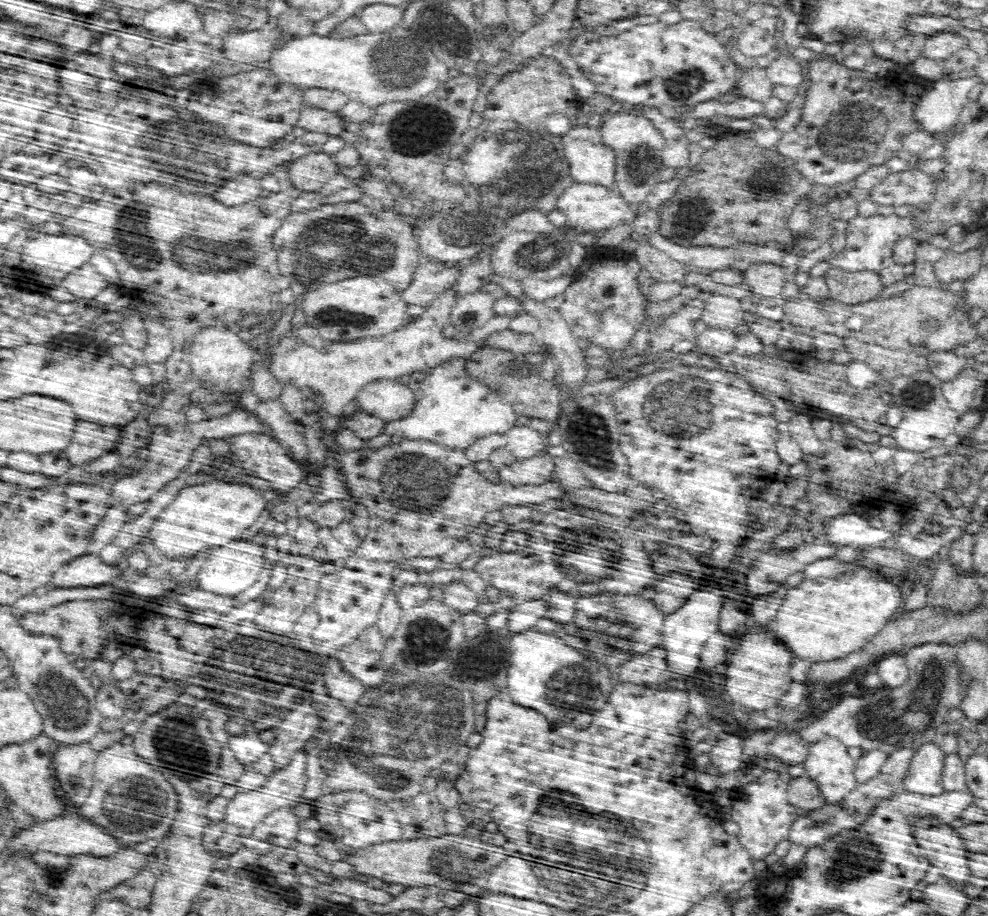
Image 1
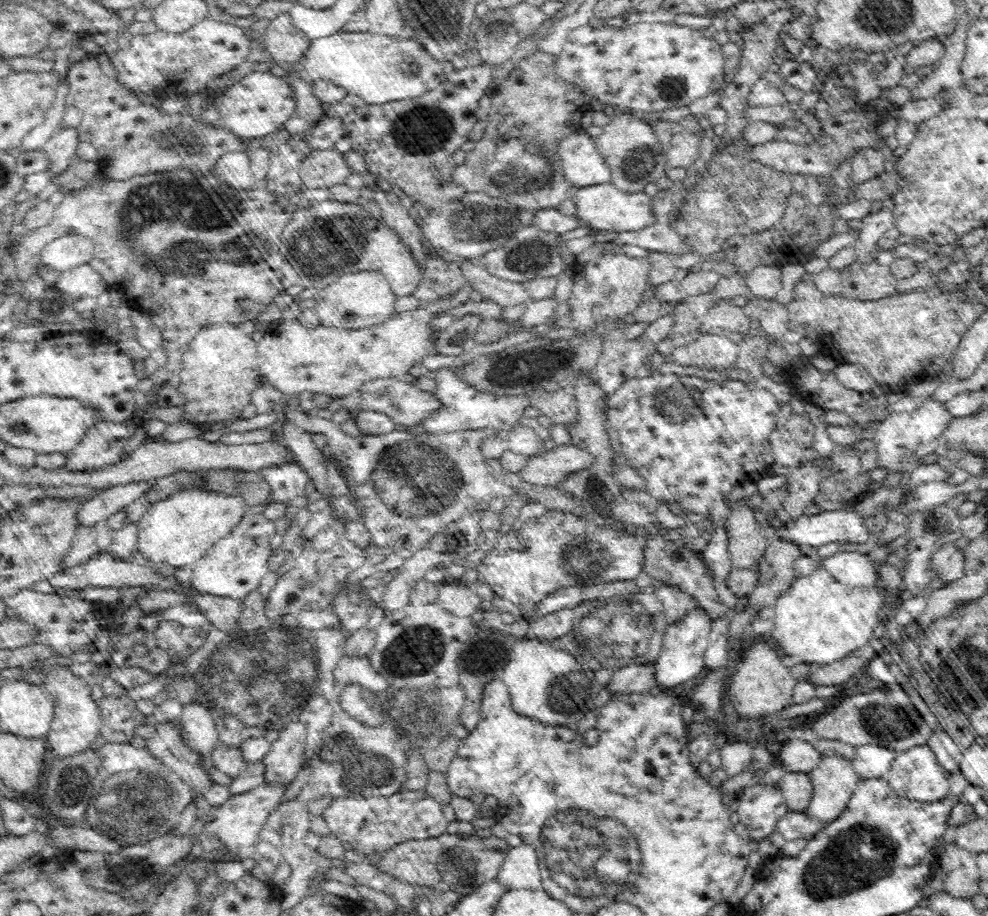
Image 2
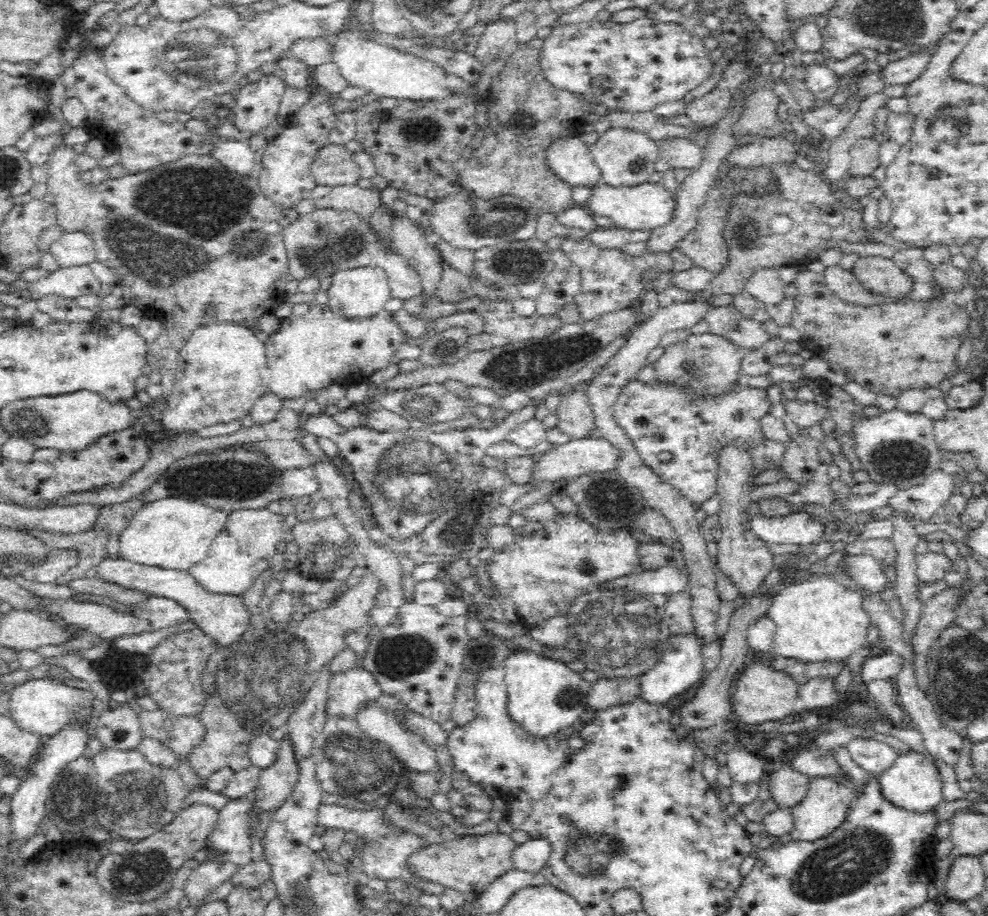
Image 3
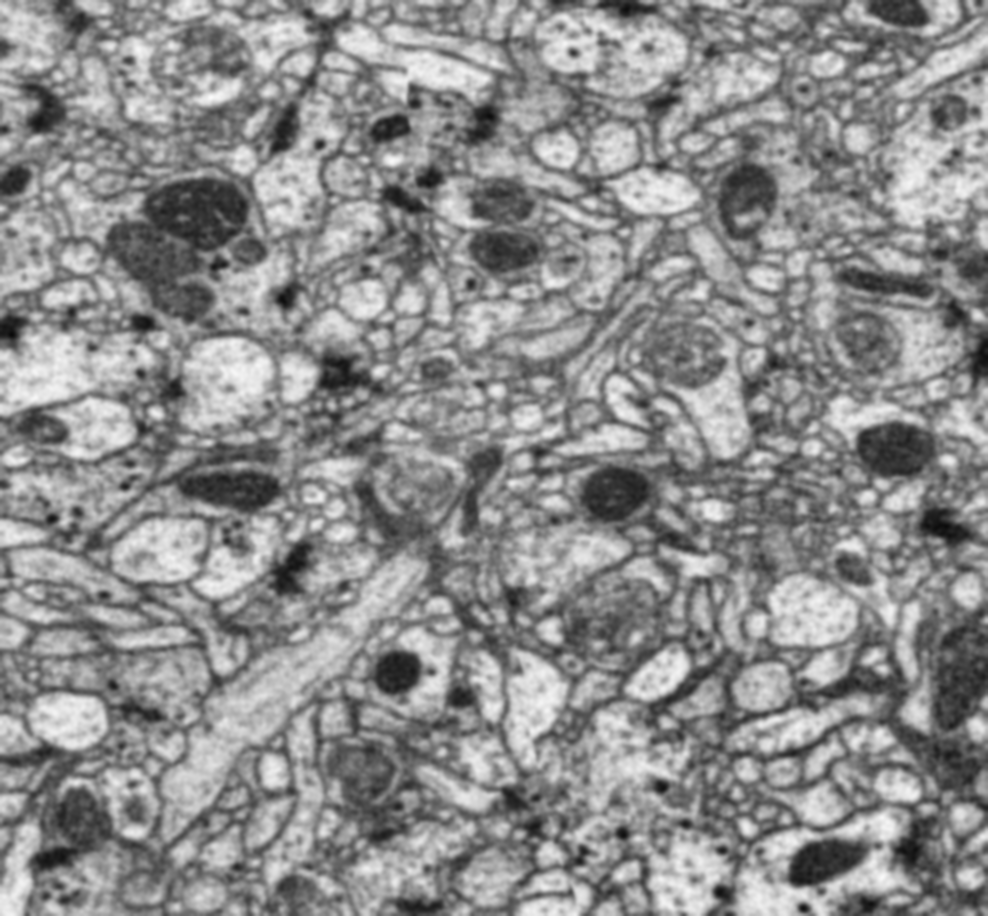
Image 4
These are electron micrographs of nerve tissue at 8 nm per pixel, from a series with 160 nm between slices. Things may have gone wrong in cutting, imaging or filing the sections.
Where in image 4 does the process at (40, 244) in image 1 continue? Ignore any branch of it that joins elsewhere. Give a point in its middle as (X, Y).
(85, 259)

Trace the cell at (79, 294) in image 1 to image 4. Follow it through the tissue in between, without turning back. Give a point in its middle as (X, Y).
(66, 295)

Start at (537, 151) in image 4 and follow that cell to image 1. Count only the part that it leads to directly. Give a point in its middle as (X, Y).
(590, 164)

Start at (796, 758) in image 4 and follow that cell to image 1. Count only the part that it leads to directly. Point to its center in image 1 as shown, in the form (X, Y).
(802, 793)

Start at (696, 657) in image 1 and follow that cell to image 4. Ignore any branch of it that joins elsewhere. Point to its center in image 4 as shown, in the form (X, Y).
(660, 678)

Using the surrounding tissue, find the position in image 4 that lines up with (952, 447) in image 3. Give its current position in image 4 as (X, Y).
(949, 435)

